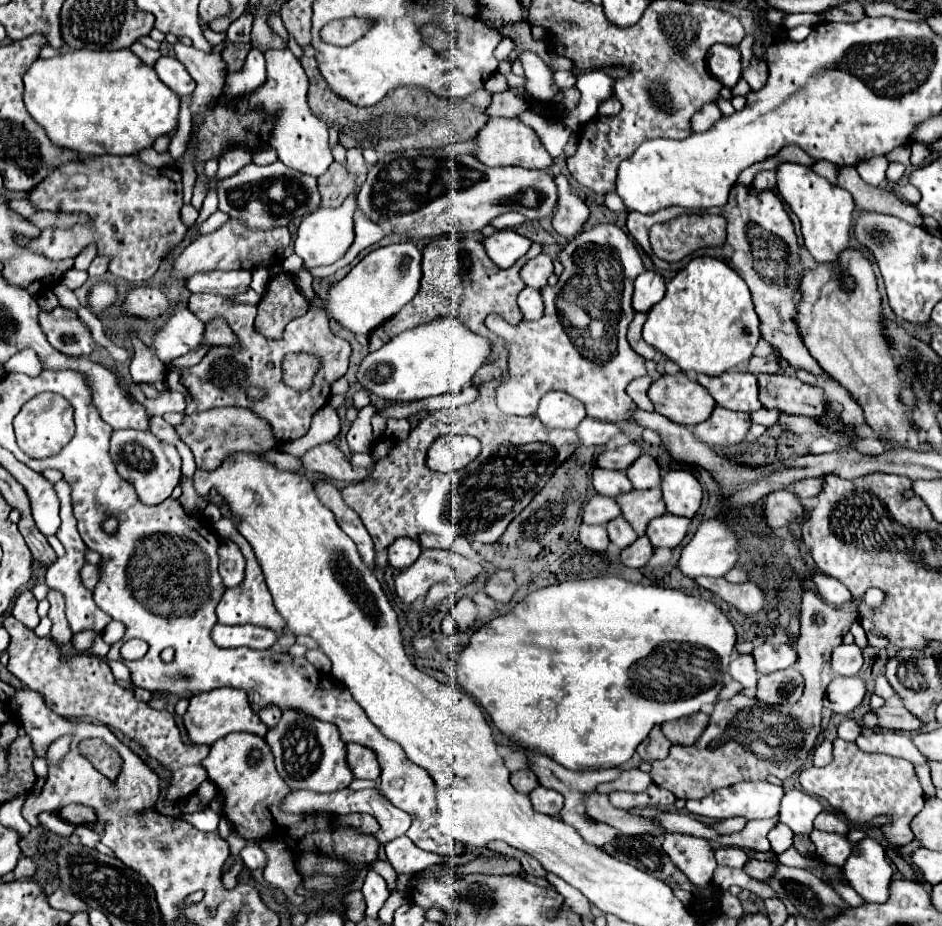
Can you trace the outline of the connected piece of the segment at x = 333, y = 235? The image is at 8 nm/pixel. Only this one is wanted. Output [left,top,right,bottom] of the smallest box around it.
[295,193,355,269]

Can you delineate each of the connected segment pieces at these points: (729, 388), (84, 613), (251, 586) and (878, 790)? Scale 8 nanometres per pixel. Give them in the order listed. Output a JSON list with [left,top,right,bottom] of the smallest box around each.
[[695,371,761,411],[47,481,111,633],[214,517,285,633],[799,739,925,845]]

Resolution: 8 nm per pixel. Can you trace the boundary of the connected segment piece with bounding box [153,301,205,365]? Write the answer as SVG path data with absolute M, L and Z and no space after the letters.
M177 301L175 311L167 317L167 321L153 335L153 349L157 357L169 365L177 359L177 355L187 353L203 343L205 325Z

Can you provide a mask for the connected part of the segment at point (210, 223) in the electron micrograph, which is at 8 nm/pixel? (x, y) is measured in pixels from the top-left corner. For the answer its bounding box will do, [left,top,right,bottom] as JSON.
[201,211,229,233]

